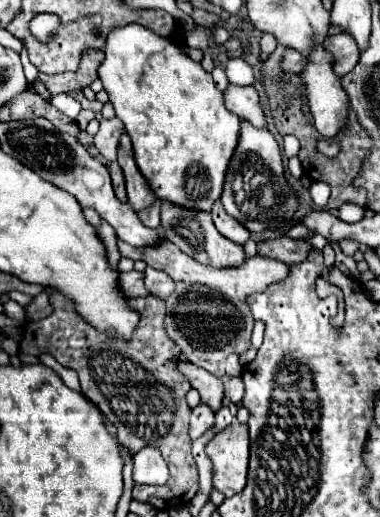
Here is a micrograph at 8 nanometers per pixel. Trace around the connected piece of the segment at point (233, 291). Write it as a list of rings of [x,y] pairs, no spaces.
[[[162,239],[158,245],[148,245],[142,249],[118,241],[118,249],[122,257],[130,257],[134,261],[142,259],[150,267],[164,271],[174,279],[176,295],[170,295],[166,299],[166,321],[164,321],[166,331],[170,339],[174,339],[174,343],[182,349],[184,359],[204,367],[216,377],[224,375],[224,363],[230,353],[242,353],[250,347],[254,317],[248,311],[246,295],[264,291],[266,285],[284,279],[288,271],[286,263],[278,263],[276,259],[268,259],[260,255],[244,259],[244,263],[238,267],[218,269],[188,257],[168,239]]]

